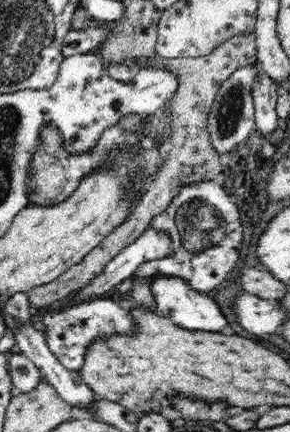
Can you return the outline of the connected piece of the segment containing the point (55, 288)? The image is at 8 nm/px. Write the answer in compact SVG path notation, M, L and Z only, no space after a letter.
M254 33L235 35L227 39L226 43L215 47L212 53L202 57L166 58L155 53L150 57L132 57L130 60L134 62L136 69L166 70L172 72L178 80L176 93L169 101L173 135L169 137L163 166L157 171L152 181L146 185L146 191L140 195L140 199L122 225L107 235L100 245L91 249L80 263L70 267L60 277L46 285L33 287L26 292L29 297L29 305L38 311L63 304L73 292L90 283L94 277L98 277L111 259L114 259L127 245L134 243L142 235L146 225L150 223L150 219L168 207L172 197L178 193L180 185L190 185L190 183L203 178L219 180L224 167L220 162L220 155L210 144L211 139L208 136L208 130L206 130L208 111L210 111L215 95L223 81L226 81L232 73L241 67L258 64Z

